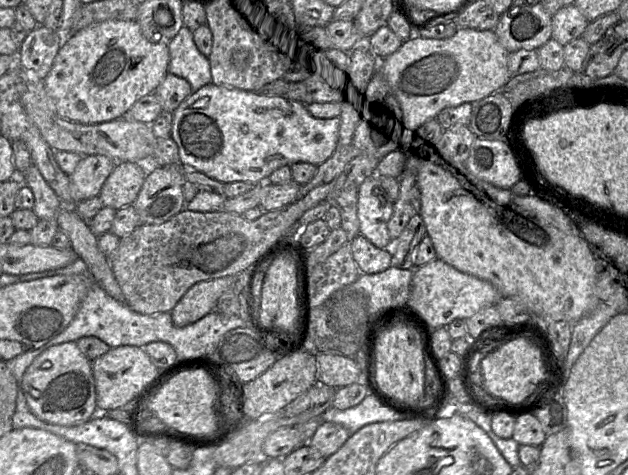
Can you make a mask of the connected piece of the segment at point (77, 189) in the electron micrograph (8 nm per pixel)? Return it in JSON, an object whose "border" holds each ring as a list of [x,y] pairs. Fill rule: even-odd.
{"border":[[[105,155],[82,156],[74,172],[69,175],[73,201],[79,203],[97,197],[115,163]]]}

